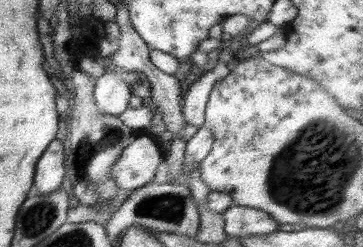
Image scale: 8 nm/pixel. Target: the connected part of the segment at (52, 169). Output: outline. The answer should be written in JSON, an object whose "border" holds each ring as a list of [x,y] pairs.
{"border":[[[54,138],[36,162],[33,187],[39,195],[55,193],[62,185],[66,174],[65,151],[63,143]]]}

